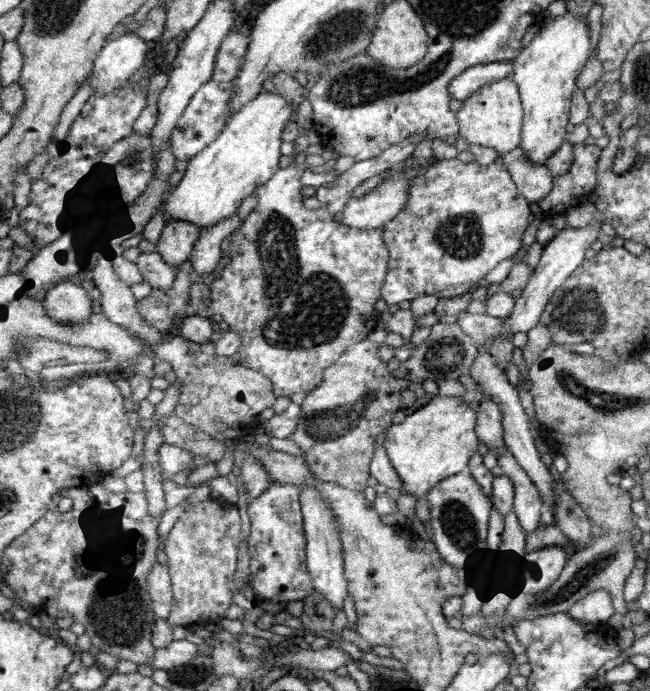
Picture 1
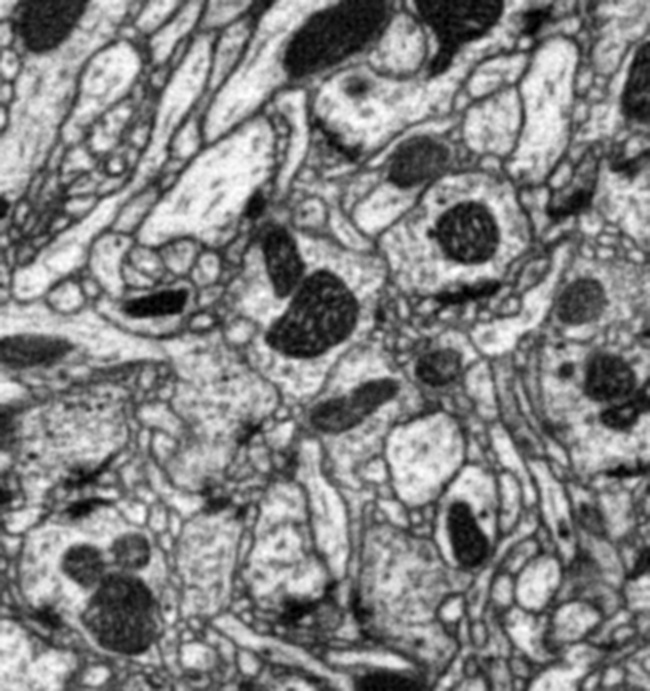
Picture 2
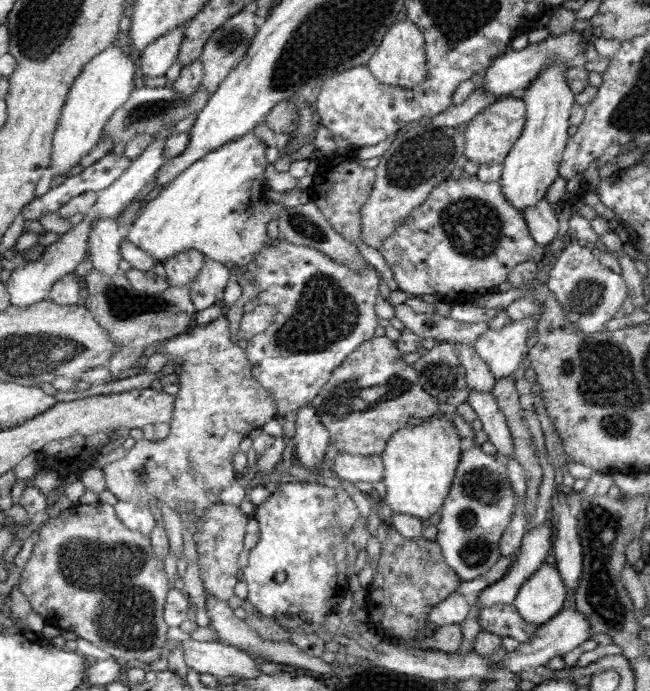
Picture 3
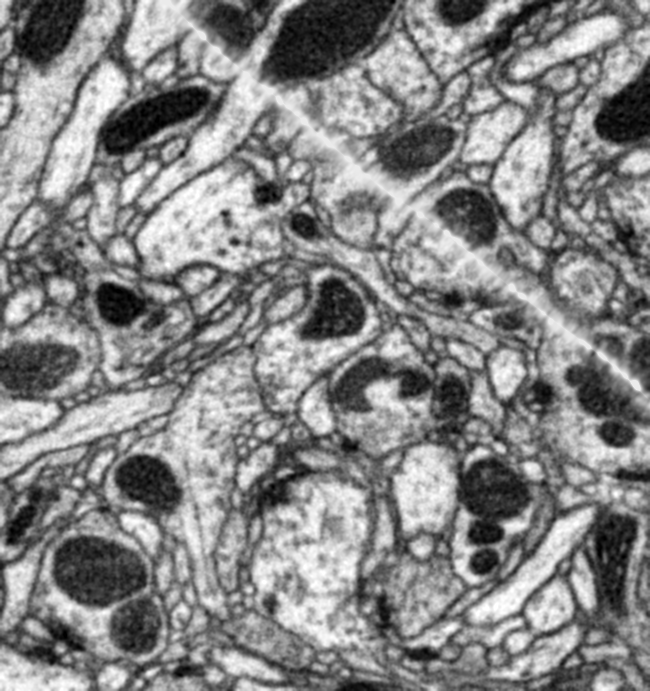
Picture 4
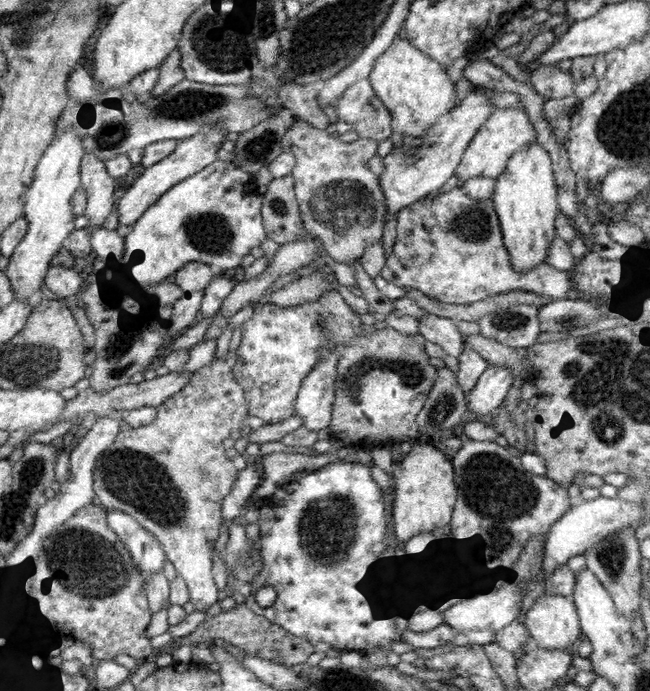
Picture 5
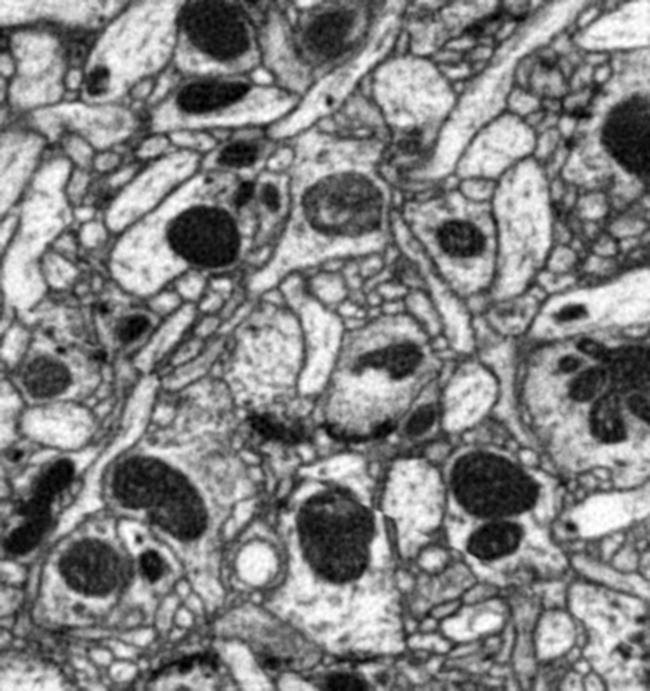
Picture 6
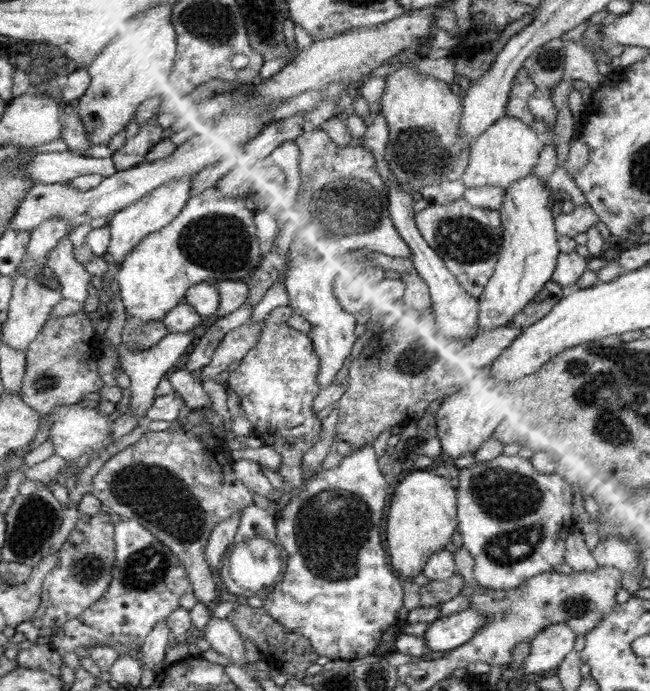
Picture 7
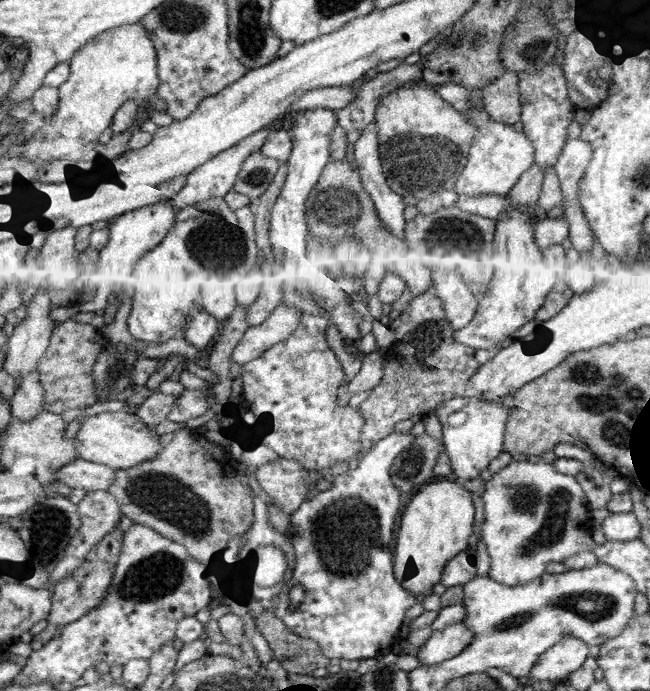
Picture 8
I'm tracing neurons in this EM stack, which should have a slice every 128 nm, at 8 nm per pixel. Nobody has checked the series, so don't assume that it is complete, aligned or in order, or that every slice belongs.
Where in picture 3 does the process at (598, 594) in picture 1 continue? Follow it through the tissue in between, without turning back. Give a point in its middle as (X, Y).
(556, 638)

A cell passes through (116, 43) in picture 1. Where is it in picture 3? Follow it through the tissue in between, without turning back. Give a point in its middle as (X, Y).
(105, 84)

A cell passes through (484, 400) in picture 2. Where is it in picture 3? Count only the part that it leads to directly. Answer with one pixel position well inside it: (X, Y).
(479, 378)

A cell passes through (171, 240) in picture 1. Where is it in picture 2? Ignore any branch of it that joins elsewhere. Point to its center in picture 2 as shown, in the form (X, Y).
(180, 257)

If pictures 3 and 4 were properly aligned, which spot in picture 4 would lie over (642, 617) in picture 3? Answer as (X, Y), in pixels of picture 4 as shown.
(649, 615)

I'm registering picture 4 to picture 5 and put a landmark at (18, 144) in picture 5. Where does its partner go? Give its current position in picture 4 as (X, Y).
(29, 144)

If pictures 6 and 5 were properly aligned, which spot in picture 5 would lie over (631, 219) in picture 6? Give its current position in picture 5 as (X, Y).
(640, 224)

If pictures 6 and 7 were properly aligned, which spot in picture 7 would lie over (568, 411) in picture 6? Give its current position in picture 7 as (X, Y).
(571, 411)

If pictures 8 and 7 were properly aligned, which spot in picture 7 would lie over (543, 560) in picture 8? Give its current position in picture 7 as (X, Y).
(531, 558)

